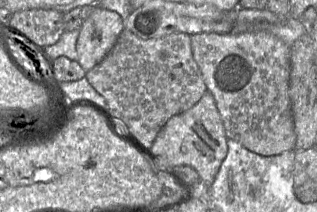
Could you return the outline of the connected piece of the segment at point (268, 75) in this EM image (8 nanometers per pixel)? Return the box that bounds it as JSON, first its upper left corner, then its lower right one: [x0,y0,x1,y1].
[191,31,296,156]

